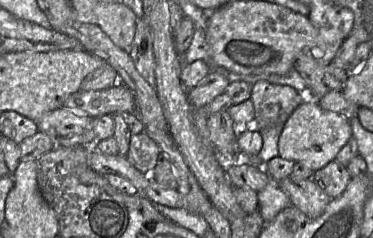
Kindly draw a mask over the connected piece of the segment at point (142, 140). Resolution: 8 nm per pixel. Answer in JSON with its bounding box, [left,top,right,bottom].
[126,131,160,174]

